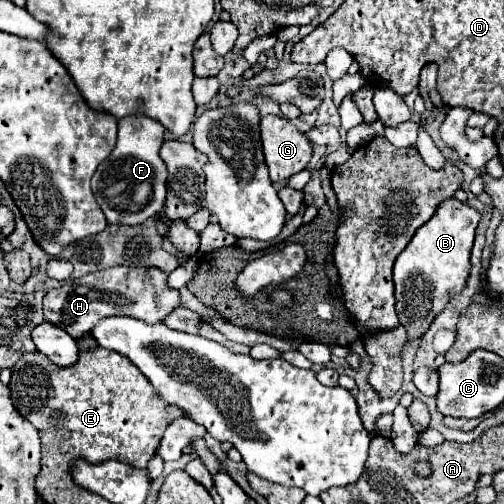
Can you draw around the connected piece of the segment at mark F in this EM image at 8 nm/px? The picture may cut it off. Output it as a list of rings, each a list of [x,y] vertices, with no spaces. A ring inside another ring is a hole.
[[[128,115],[118,121],[118,143],[92,177],[94,197],[108,223],[136,225],[156,215],[166,199],[166,165],[160,157],[164,127],[144,115]]]

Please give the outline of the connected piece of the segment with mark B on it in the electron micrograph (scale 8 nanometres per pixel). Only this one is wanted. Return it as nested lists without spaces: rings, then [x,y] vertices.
[[[454,197],[442,201],[432,219],[414,233],[406,249],[398,255],[394,265],[396,313],[408,333],[408,339],[420,339],[432,325],[434,317],[444,311],[448,299],[466,287],[470,273],[470,249],[478,221],[480,213],[466,203],[460,203]]]

